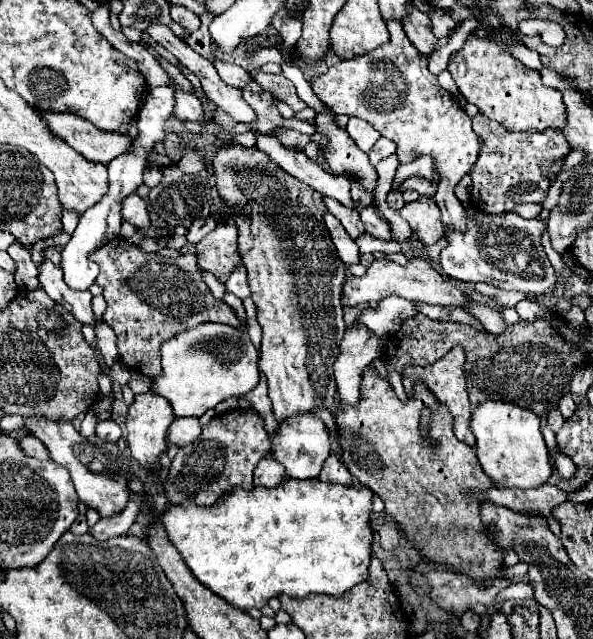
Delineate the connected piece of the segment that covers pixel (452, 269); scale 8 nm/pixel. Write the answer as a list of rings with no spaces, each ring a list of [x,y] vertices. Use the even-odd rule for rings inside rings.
[[[468,209],[468,229],[464,233],[448,233],[450,245],[440,253],[444,275],[454,277],[458,281],[484,281],[506,291],[522,291],[528,297],[556,295],[558,275],[552,269],[542,247],[536,247],[536,239],[540,239],[542,231],[546,229],[546,221],[522,219],[518,213],[508,213],[504,217],[486,215],[482,223],[474,223],[472,215],[474,211]]]

